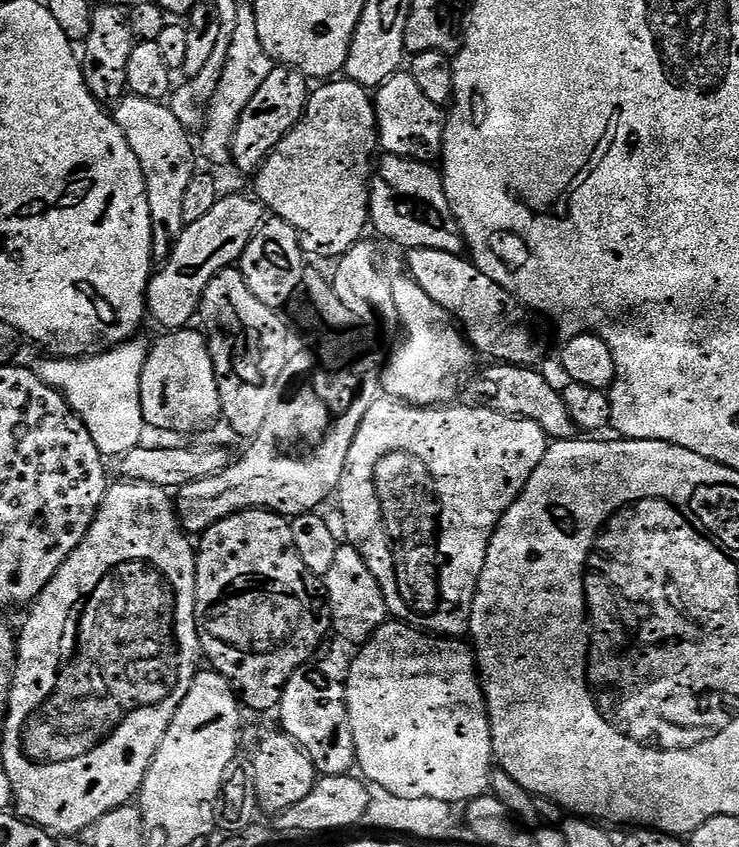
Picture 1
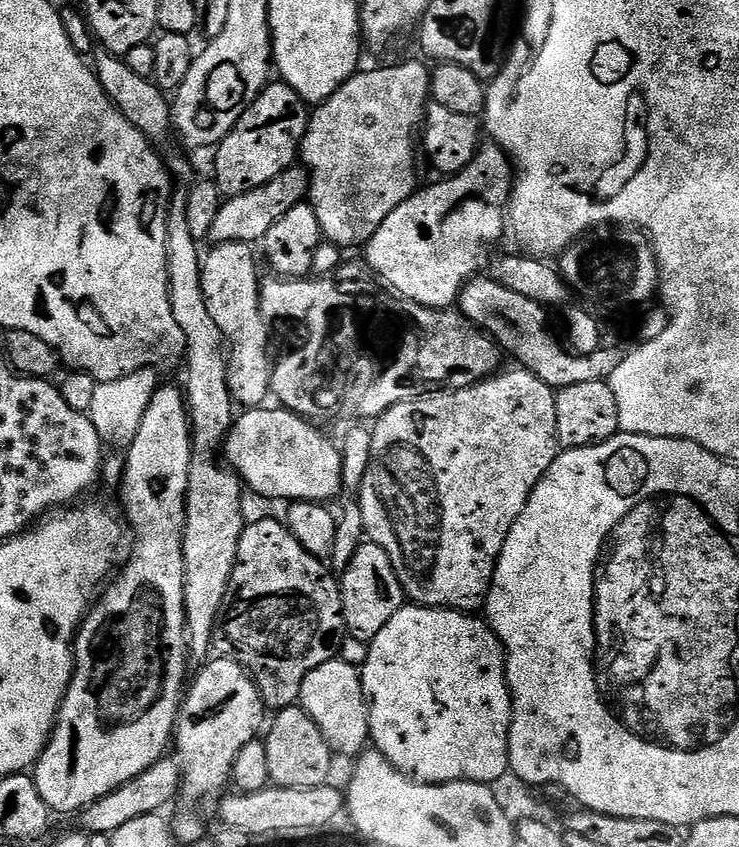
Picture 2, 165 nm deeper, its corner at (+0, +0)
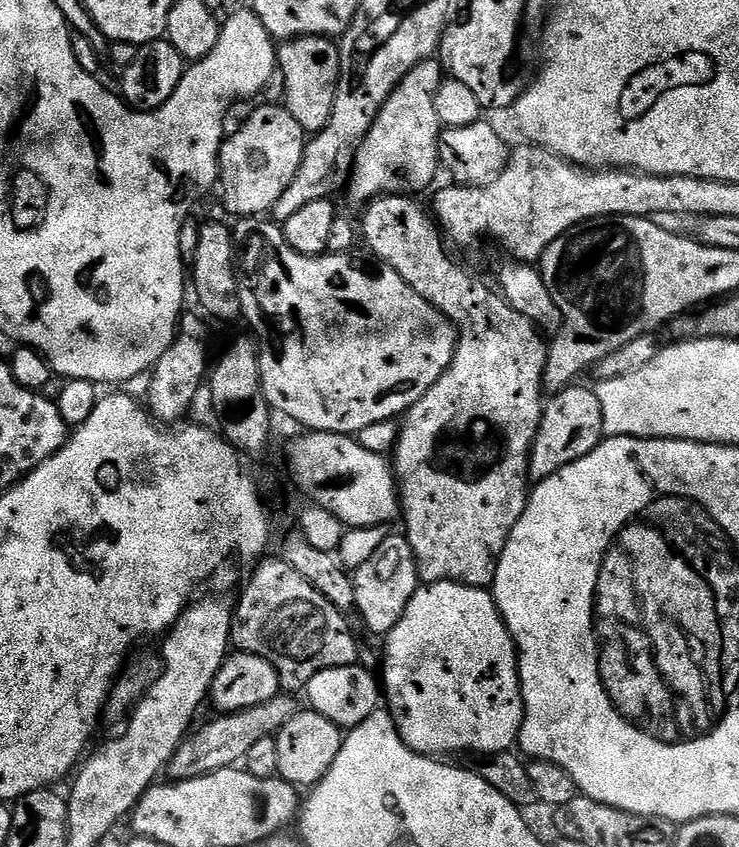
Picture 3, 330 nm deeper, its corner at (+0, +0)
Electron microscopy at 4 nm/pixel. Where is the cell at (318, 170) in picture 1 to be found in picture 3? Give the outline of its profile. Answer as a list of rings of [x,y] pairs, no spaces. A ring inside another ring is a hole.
[[[429,58],[423,60],[421,64],[416,64],[405,74],[400,80],[400,85],[394,89],[388,95],[388,101],[381,106],[380,112],[376,115],[376,120],[372,124],[372,128],[364,136],[360,142],[359,148],[354,153],[354,159],[352,162],[352,170],[350,173],[350,179],[346,185],[346,193],[348,192],[348,200],[352,204],[360,204],[359,206],[367,205],[369,202],[385,195],[385,194],[420,194],[416,192],[424,192],[432,183],[436,180],[436,171],[441,171],[442,165],[440,162],[440,133],[442,131],[442,125],[438,118],[437,112],[434,110],[434,98],[438,94],[438,86],[440,81],[445,79],[446,73],[439,61],[436,58]]]

